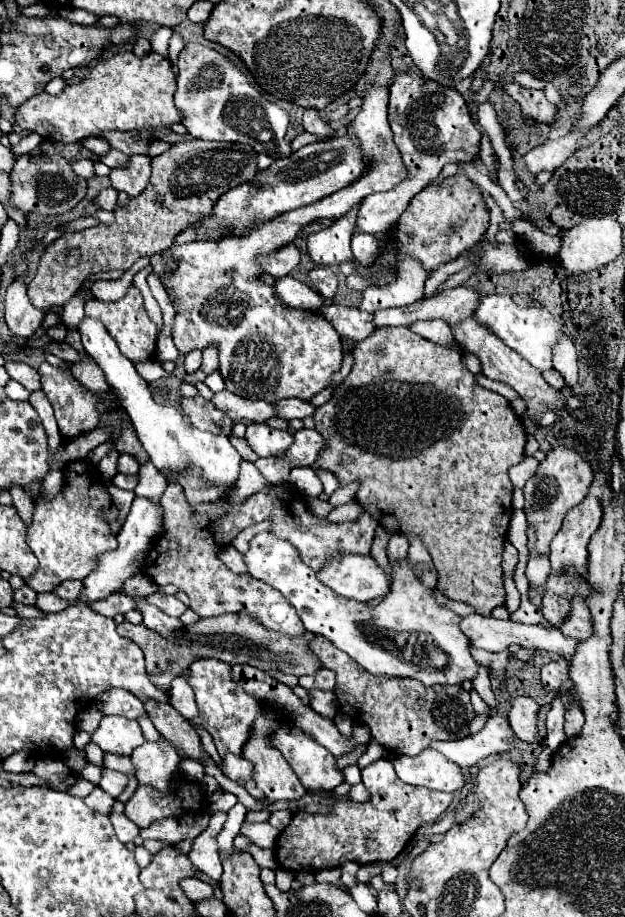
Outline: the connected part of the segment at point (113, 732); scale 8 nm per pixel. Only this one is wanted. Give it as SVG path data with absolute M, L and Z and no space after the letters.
M103 716L91 740L97 742L103 752L125 754L125 756L131 756L133 748L145 742L137 720L129 720L125 716Z

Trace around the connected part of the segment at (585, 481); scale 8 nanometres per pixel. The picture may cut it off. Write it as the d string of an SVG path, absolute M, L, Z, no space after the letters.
M561 446L553 448L547 454L547 458L539 464L535 476L523 488L523 494L525 494L523 512L527 516L527 524L535 532L535 538L537 538L535 552L537 554L549 556L549 544L551 544L553 536L559 532L565 514L585 498L591 482L593 482L591 466L577 452L573 452L569 448L561 448Z

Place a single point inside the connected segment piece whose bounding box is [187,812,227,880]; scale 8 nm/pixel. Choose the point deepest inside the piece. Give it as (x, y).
(203, 855)

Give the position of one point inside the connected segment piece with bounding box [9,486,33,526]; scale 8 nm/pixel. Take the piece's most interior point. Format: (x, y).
(24, 504)

